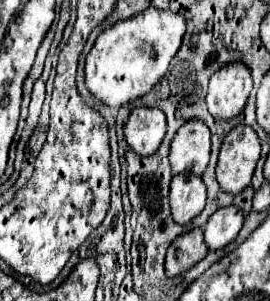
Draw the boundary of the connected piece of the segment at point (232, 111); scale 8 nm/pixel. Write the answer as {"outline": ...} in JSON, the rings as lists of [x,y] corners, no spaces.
{"outline":[[[228,62],[210,76],[210,88],[206,96],[208,110],[214,118],[238,116],[252,90],[252,76],[244,62]]]}

